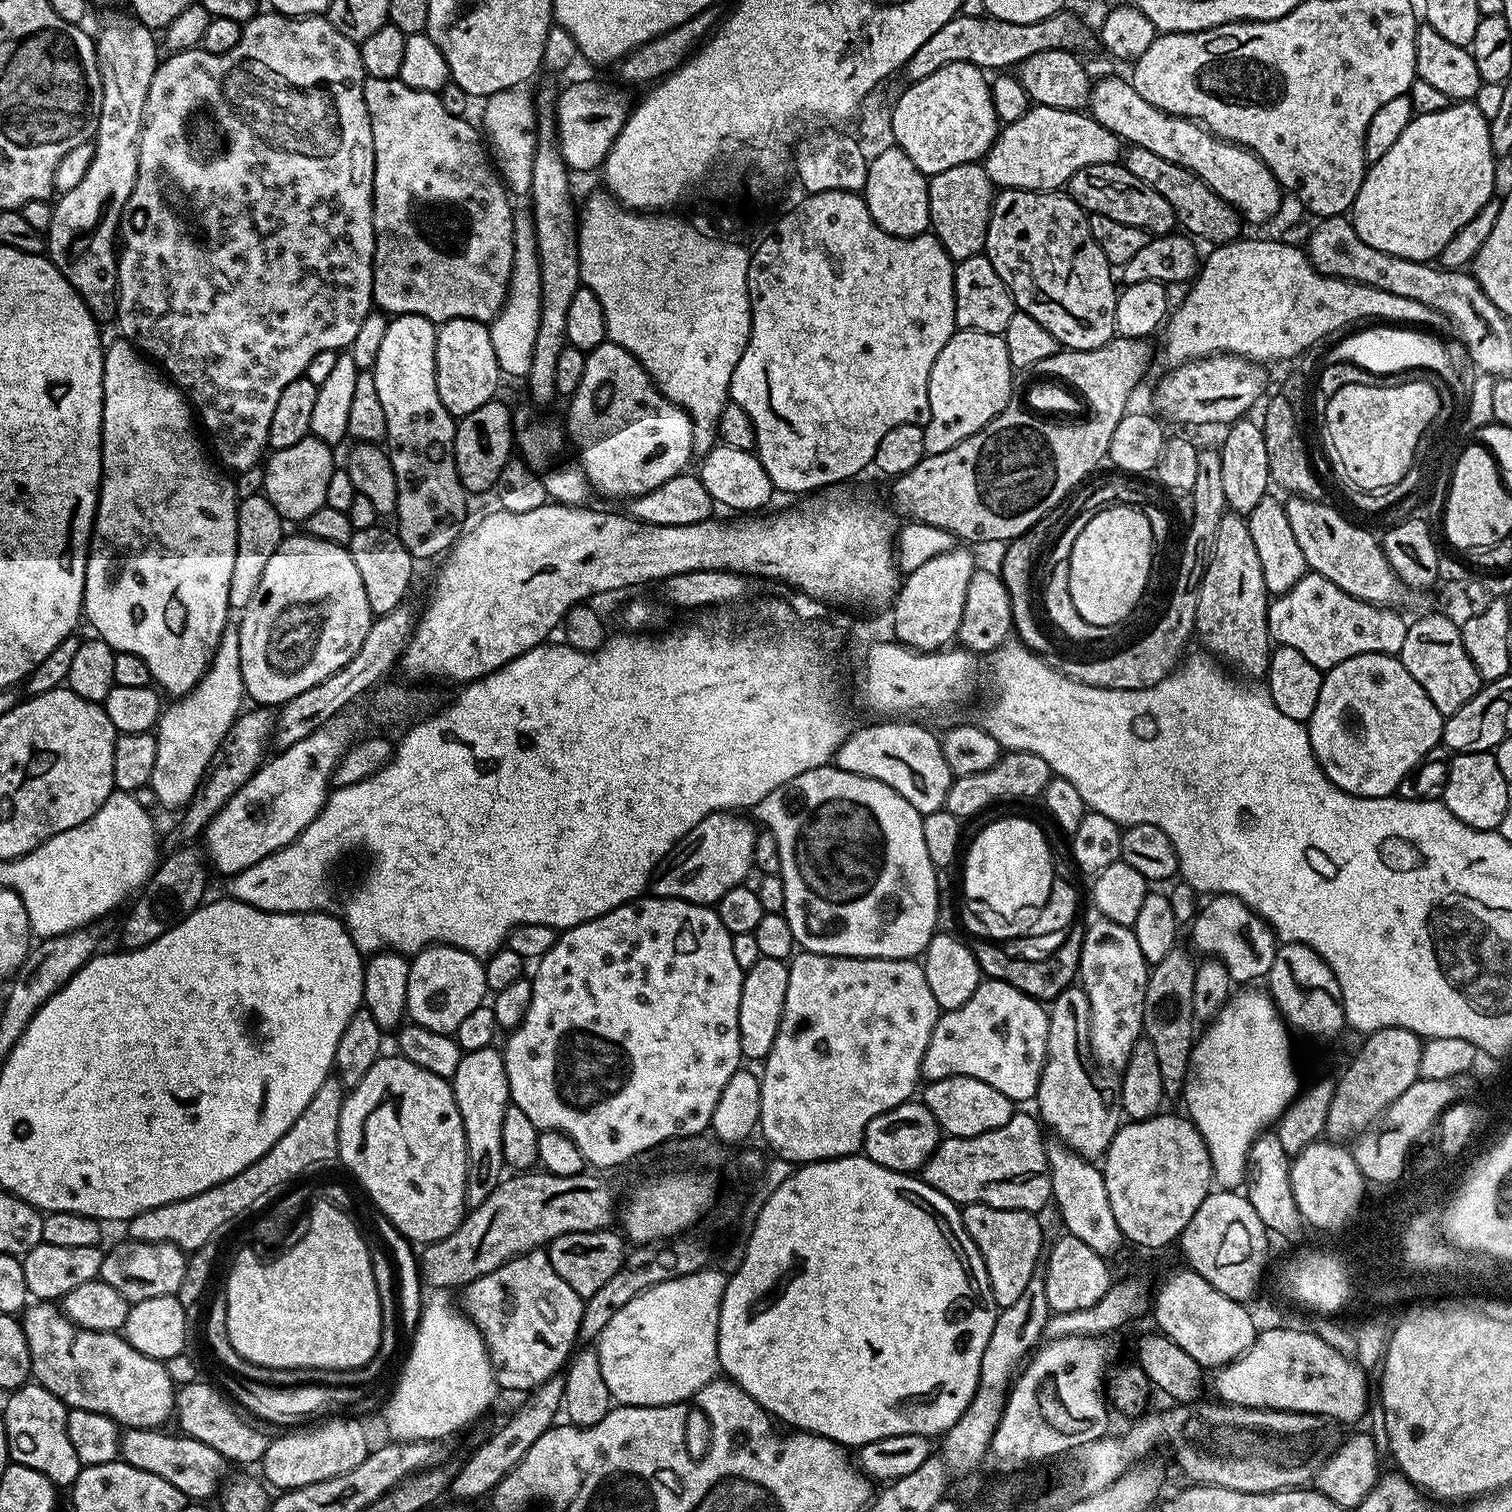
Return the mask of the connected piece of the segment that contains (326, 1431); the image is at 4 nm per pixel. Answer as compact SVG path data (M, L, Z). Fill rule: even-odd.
M336 1416L333 1420L324 1420L321 1424L310 1425L309 1428L296 1428L277 1440L276 1437L269 1439L262 1461L265 1476L263 1479L273 1489L276 1487L276 1490L301 1488L310 1482L322 1482L326 1478L346 1474L354 1470L354 1466L362 1466L369 1451L367 1430L356 1420Z

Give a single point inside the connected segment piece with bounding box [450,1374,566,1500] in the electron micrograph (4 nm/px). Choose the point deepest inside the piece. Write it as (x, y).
(490, 1462)

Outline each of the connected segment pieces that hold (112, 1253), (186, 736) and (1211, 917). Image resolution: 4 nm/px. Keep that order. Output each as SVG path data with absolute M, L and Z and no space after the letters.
M131 1238L125 1241L125 1244L116 1244L104 1252L99 1279L114 1286L114 1290L130 1302L177 1295L182 1286L182 1274L186 1274L188 1265L184 1249L170 1242L142 1242Z
M229 626L218 642L218 650L204 677L195 688L172 702L169 708L167 705L156 721L154 735L158 758L154 758L150 792L156 795L156 800L162 807L180 810L191 802L215 751L245 707L243 704L246 704L246 693L242 682L240 629Z
M1213 895L1208 905L1201 907L1190 925L1191 947L1197 953L1215 958L1228 968L1230 978L1240 986L1248 986L1251 980L1263 981L1270 966L1274 966L1274 954L1278 947L1278 937L1272 928L1253 908L1247 908L1237 896Z

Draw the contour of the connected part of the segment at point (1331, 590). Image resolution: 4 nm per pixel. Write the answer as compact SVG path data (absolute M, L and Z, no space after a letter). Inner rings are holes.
M1309 570L1298 586L1290 586L1286 594L1269 603L1268 635L1277 645L1298 650L1315 668L1327 670L1358 654L1399 657L1409 621L1396 612L1399 611L1395 607L1354 598L1334 586L1330 578L1322 578L1322 574Z

